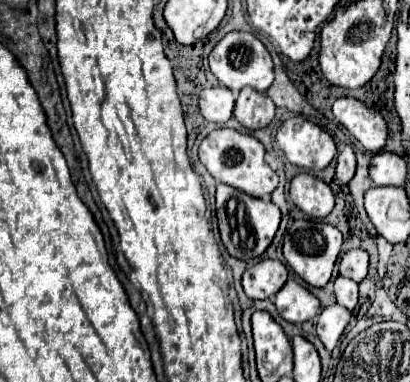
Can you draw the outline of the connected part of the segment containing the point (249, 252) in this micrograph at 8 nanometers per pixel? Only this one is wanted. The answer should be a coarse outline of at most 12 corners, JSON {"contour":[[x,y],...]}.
{"contour":[[226,183],[216,189],[222,243],[260,257],[280,225],[272,201]]}

